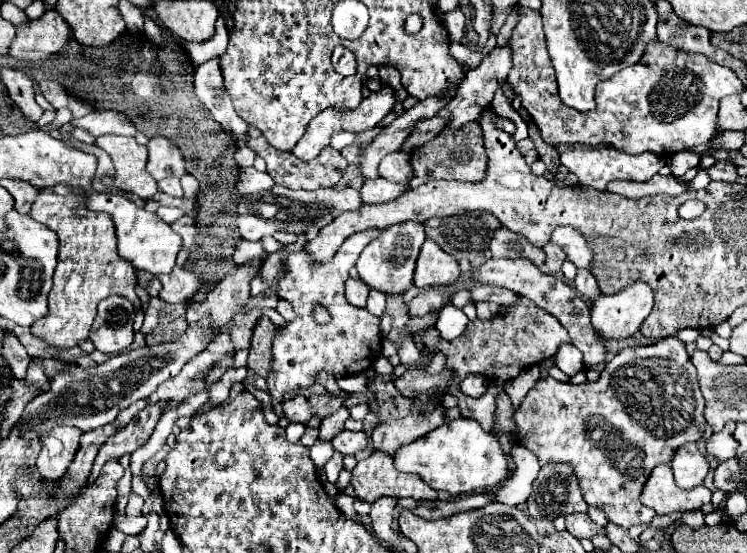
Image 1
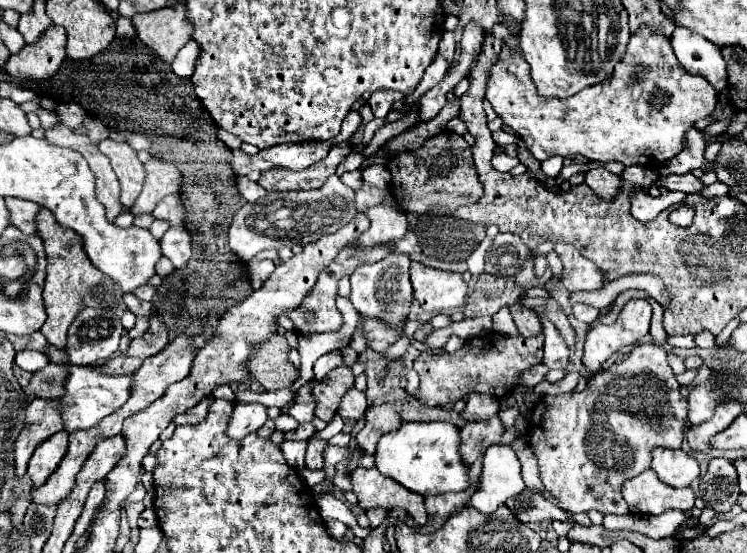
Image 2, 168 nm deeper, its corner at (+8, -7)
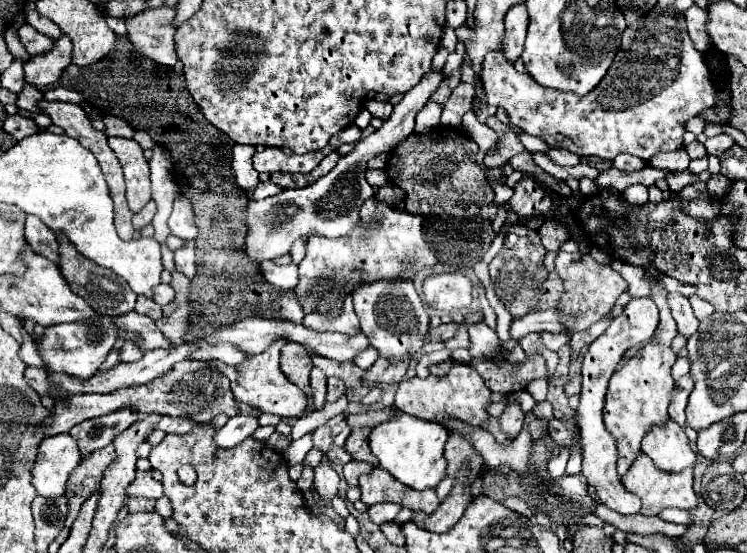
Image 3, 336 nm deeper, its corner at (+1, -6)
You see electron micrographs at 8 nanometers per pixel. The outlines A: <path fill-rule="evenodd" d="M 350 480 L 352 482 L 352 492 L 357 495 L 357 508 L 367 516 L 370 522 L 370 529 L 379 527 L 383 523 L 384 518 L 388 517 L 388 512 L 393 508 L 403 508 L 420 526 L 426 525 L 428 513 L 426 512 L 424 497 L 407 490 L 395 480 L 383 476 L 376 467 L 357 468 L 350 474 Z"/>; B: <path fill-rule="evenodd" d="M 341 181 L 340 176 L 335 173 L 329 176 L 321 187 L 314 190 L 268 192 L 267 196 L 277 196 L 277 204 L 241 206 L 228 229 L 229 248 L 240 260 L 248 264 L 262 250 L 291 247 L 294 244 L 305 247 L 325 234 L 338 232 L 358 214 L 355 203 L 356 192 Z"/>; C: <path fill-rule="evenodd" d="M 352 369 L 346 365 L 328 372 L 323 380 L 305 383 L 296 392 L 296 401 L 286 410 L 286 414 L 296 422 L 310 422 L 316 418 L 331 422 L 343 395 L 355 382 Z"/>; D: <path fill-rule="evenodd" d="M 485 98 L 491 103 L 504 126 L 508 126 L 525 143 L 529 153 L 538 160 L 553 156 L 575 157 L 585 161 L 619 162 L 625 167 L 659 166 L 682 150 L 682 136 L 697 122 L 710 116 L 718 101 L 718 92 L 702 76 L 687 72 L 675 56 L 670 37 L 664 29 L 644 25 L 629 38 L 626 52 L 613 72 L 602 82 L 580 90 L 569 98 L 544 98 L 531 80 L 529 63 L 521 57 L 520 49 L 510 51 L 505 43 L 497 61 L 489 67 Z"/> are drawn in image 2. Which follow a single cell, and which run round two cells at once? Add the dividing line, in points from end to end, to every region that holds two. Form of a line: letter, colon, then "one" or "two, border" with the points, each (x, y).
A: two, border (389, 511), (385, 507), (378, 506), (366, 509), (363, 512)
B: one
C: two, border (312, 384), (311, 390), (315, 402), (314, 415)
D: one

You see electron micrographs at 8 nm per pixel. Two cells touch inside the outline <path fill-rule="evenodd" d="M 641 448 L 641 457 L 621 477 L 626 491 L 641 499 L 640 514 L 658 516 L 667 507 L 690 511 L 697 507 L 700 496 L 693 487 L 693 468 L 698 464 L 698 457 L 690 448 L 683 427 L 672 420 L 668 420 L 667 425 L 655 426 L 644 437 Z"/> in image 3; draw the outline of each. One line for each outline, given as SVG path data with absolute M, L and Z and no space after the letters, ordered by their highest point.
M668 420L667 425L655 426L641 443L657 469L665 473L680 473L698 464L697 454L690 448L690 440L682 426Z
M641 452L641 457L632 463L628 473L621 477L621 482L626 491L641 499L640 514L644 516L658 516L667 507L691 511L699 503L700 496L697 495L693 487L693 468L684 469L684 472L680 473L665 473L657 469L652 459L644 452Z

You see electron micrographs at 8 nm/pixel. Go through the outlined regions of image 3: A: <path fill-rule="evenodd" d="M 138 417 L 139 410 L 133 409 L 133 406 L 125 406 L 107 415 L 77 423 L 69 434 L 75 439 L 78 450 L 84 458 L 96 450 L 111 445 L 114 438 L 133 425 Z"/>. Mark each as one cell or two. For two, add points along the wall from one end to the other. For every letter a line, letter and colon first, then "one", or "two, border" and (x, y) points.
A: one

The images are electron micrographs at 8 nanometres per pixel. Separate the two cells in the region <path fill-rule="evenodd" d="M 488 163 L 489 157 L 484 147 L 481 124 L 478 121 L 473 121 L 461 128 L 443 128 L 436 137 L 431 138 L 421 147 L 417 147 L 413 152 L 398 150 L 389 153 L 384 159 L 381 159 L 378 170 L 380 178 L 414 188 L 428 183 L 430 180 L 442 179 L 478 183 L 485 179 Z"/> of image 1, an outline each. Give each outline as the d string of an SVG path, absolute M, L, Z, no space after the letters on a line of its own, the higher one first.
M478 121L467 123L461 128L443 128L436 137L410 152L414 178L409 187L414 188L430 180L442 179L478 183L485 179L488 163L483 131Z
M398 150L389 153L379 163L380 178L410 186L414 178L413 166L410 164L410 152Z

